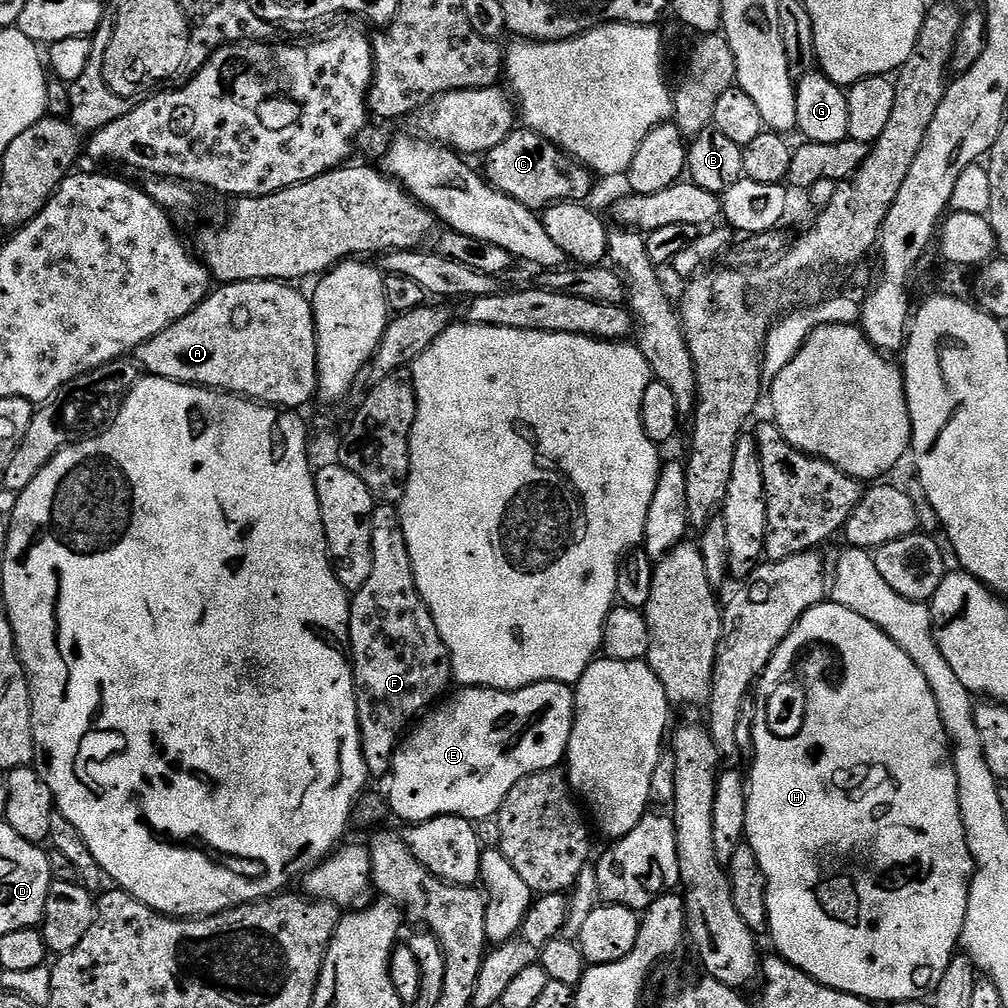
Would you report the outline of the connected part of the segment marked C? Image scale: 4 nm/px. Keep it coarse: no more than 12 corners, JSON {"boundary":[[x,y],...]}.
{"boundary":[[517,127],[483,160],[488,183],[533,210],[584,202],[589,169]]}

